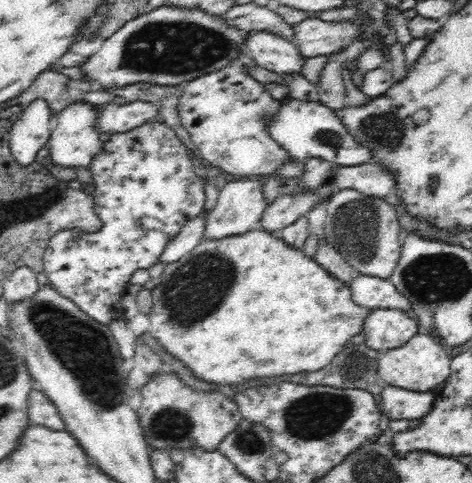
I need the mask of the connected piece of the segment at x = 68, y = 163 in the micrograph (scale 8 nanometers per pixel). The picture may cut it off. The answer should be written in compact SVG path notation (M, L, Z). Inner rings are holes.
M86 102L72 103L54 114L51 118L51 132L47 142L50 149L50 162L54 165L62 165L62 167L89 166L103 146L100 131L94 125L96 118L98 118L96 105L86 104Z

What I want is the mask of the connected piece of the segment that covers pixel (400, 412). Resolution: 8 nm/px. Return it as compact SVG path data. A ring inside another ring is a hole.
M390 385L382 389L382 404L380 413L384 416L384 423L388 420L414 419L430 414L432 406L435 406L436 392L415 391Z

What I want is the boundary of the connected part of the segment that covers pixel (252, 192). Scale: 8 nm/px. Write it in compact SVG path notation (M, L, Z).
M238 178L228 181L220 190L216 205L207 214L206 230L204 230L204 236L200 240L244 234L252 228L258 227L258 222L262 220L262 214L270 203L264 197L263 188L262 181L252 178Z

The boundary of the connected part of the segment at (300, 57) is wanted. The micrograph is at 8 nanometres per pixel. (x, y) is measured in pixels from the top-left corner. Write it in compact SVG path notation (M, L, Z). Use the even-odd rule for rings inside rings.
M267 31L249 33L243 46L256 66L276 74L300 74L307 59L294 42Z

